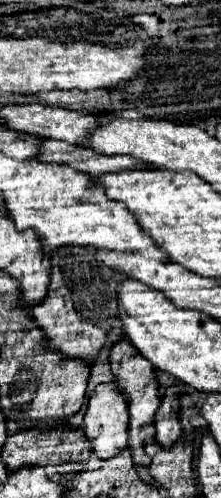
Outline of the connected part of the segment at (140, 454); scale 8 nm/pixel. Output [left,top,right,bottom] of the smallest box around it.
[112,355,160,465]

